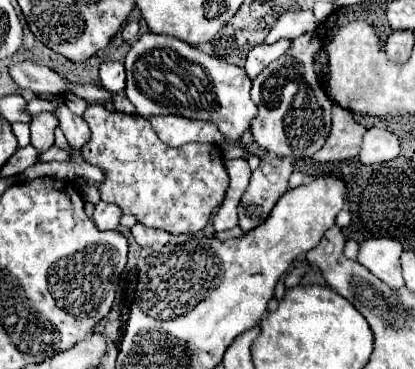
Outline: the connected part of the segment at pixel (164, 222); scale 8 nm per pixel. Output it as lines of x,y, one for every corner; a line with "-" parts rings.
92,103
82,115
90,125
90,139
84,149
80,149
84,161
98,165
106,171
106,181
100,185
100,197
106,203
116,203
124,213
130,213
138,223
150,229
164,229
172,235
178,233
196,233
206,227
210,215
216,213
224,201
228,189
228,175
224,171
222,153
216,145
210,143
186,143
182,147
168,147
152,129
152,123
140,115
126,115
118,111
108,111
104,105

